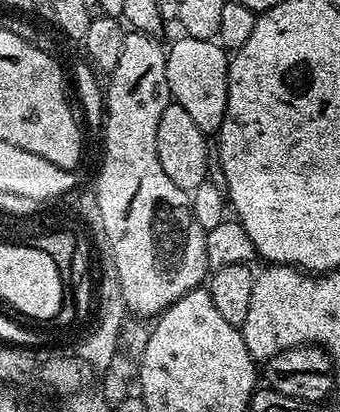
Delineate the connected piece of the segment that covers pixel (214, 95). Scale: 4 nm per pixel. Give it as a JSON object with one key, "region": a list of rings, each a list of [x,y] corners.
{"region":[[[179,36],[179,39],[167,50],[165,76],[174,105],[185,108],[185,113],[193,119],[193,124],[197,124],[197,128],[201,128],[205,136],[214,135],[225,120],[229,92],[228,65],[228,51],[224,50],[218,41],[210,38],[197,40]]]}

